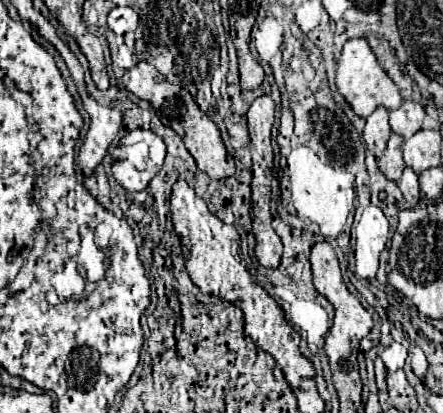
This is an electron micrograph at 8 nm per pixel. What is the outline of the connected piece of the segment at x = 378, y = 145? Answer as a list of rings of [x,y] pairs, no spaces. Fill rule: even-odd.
[[[377,107],[367,117],[367,125],[365,125],[365,131],[363,131],[363,139],[367,143],[367,149],[375,155],[375,159],[379,159],[383,155],[389,135],[391,135],[391,127],[389,127],[389,121],[387,121],[387,109]]]

